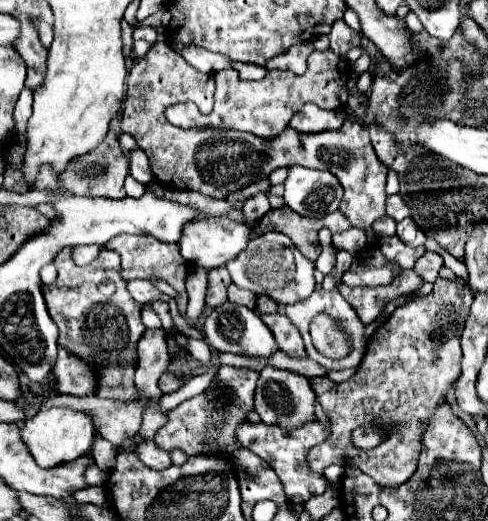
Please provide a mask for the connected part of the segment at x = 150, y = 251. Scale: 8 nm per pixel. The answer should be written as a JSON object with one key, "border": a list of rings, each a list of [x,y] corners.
{"border":[[[122,233],[114,236],[104,244],[106,248],[112,248],[120,254],[122,258],[122,278],[124,280],[134,280],[134,278],[162,278],[166,280],[176,292],[176,304],[180,316],[186,314],[186,304],[188,304],[188,292],[186,292],[186,278],[188,278],[188,262],[184,262],[178,244],[162,244],[160,240],[152,236],[132,236],[132,234]]]}

